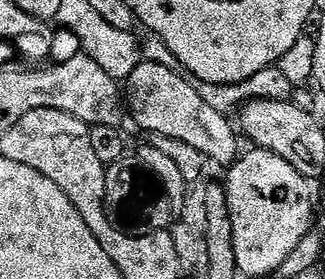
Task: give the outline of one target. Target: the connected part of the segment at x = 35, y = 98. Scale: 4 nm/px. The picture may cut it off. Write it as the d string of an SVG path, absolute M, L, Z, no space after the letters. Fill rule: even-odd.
M83 52L77 54L77 60L70 64L70 74L58 74L58 80L54 80L54 76L50 78L50 74L54 74L54 70L50 67L44 68L43 75L38 72L38 86L36 88L44 88L44 90L56 90L56 92L28 92L24 96L24 100L16 106L16 110L24 110L31 104L35 110L38 109L38 104L44 104L44 108L54 108L58 112L66 112L70 116L74 116L78 120L88 123L89 127L93 126L115 126L121 125L120 118L116 113L119 112L120 106L122 110L122 98L119 94L116 95L118 82L110 77L91 59L91 56ZM64 84L64 92L58 92L58 88L62 88Z

